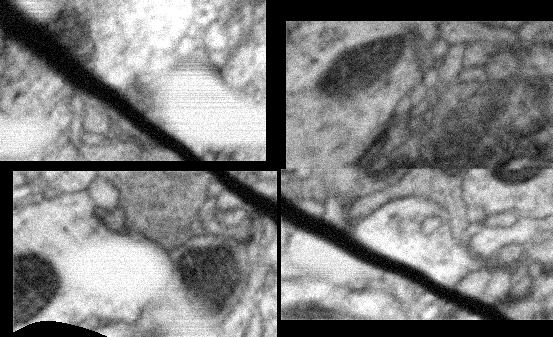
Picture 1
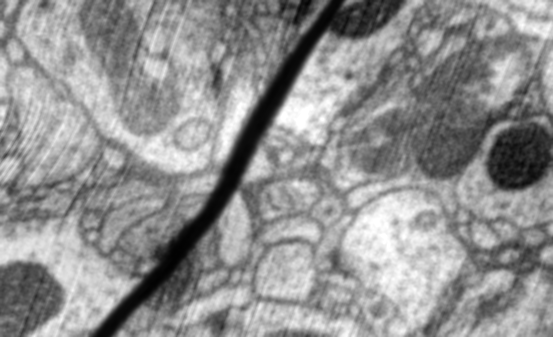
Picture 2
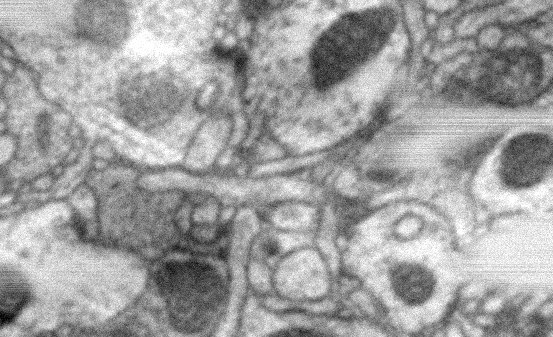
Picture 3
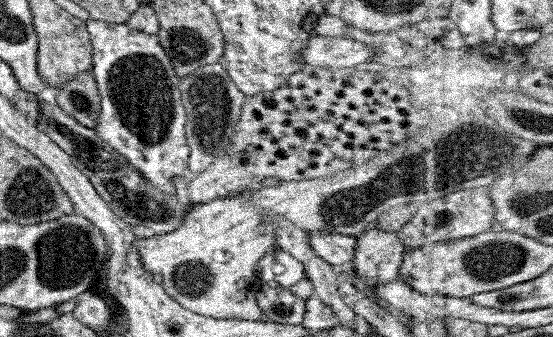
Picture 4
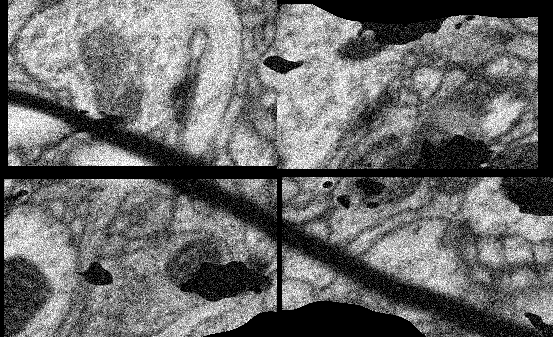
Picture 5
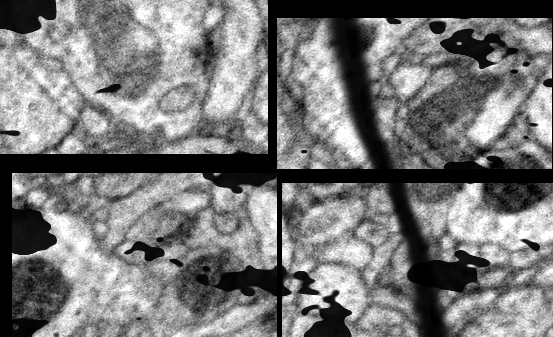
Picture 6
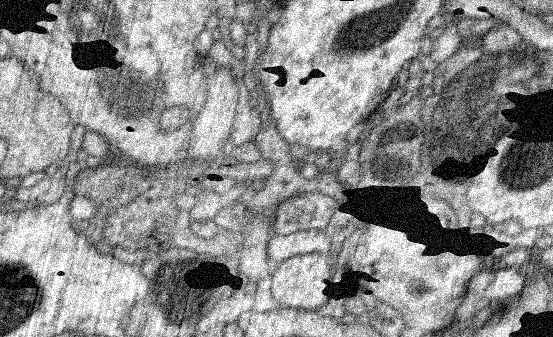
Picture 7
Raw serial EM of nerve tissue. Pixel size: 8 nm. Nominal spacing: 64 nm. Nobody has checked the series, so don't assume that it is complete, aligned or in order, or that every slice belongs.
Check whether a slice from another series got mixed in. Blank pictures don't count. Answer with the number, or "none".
4

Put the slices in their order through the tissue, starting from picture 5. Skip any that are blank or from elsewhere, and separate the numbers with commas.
5, 6, 2, 7, 1, 3

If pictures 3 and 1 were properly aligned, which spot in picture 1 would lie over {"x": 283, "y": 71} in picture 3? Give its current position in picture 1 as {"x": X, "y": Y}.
{"x": 260, "y": 77}

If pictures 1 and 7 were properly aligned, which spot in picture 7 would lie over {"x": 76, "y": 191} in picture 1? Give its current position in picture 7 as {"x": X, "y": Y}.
{"x": 54, "y": 203}

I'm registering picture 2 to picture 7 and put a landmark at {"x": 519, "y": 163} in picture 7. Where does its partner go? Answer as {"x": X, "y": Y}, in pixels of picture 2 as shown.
{"x": 508, "y": 157}

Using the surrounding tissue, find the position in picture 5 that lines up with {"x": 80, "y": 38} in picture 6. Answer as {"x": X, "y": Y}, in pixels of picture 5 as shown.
{"x": 80, "y": 73}

